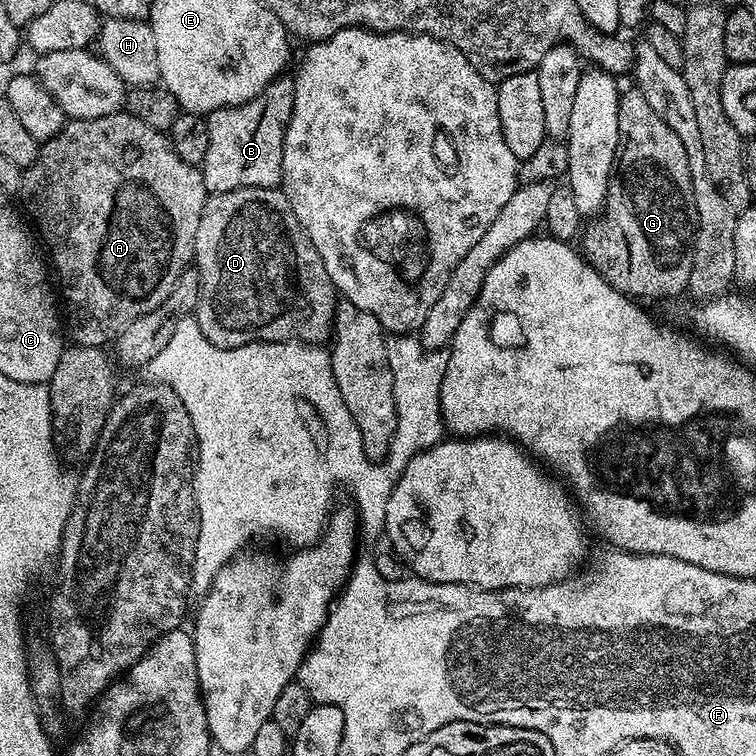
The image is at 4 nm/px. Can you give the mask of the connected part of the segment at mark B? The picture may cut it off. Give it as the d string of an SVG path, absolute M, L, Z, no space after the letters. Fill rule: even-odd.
M281 74L271 80L250 102L207 113L210 147L202 165L209 193L233 192L243 188L275 188L282 180L282 150L294 110L295 79Z

